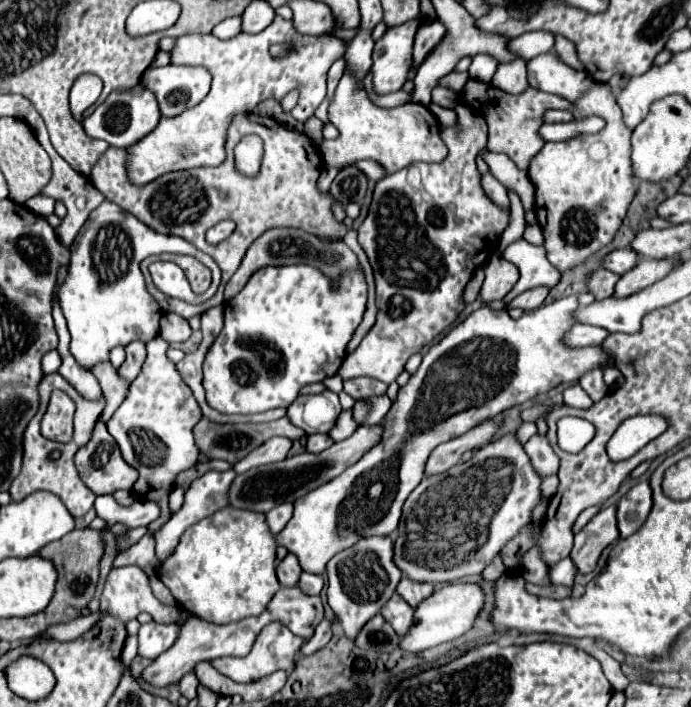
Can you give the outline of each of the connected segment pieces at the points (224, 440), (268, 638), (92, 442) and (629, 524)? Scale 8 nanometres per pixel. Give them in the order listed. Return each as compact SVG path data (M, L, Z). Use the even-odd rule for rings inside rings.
M203 417L199 421L199 425L195 425L195 441L199 445L201 453L209 453L209 457L213 459L225 459L229 463L237 463L241 461L247 453L251 453L253 449L257 449L259 445L263 445L267 439L271 437L287 437L291 441L305 437L305 431L295 427L287 417L279 419L279 421L271 421L271 423L237 423L237 425L219 425L209 421L207 417Z
M267 625L267 629L263 629L263 633L259 635L259 641L255 641L249 655L245 655L245 657L221 657L221 659L211 661L211 665L219 673L223 673L225 677L229 677L237 683L251 683L251 681L259 681L259 679L267 677L267 673L273 673L277 669L283 669L283 671L291 673L295 669L295 655L299 653L303 643L305 643L305 639L293 635L287 627Z
M99 421L95 425L95 431L93 431L93 437L89 439L87 445L83 445L77 455L75 455L75 467L79 471L79 477L81 481L95 493L95 495L113 495L115 491L119 489L125 489L125 491L131 491L133 489L133 483L137 481L137 473L135 469L131 469L121 453L119 453L119 447L115 445L115 439L109 435L107 431L107 425L103 421Z
M641 481L633 489L629 489L617 505L617 521L621 537L625 539L631 533L635 533L639 525L645 523L649 511L651 511L651 487L647 481Z

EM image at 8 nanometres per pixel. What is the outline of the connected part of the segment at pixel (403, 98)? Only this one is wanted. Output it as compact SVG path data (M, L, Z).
M371 69L364 80L364 87L366 87L369 99L371 99L377 107L399 107L399 105L411 101L411 93L407 93L407 91L403 91L403 89L399 89L399 91L395 91L395 93L385 93L385 95L375 93Z

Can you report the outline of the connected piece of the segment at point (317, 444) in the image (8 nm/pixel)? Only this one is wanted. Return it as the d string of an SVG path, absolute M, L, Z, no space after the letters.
M315 433L315 435L307 437L307 451L311 451L311 453L321 453L323 449L327 449L331 445L333 445L333 441L325 433Z

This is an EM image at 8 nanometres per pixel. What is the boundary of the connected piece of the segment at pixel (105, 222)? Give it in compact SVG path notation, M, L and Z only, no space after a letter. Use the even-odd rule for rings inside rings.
M103 201L103 205L99 205L99 209L95 209L95 213L91 213L85 221L71 245L71 261L67 265L65 283L57 289L59 305L71 333L71 353L79 365L89 369L99 361L107 361L109 351L115 345L127 345L135 339L147 343L155 337L159 331L161 311L145 289L139 263L147 255L161 253L193 255L213 271L213 283L205 293L201 293L201 301L207 301L217 291L221 281L219 265L189 241L149 229L135 215L123 211L111 201Z

